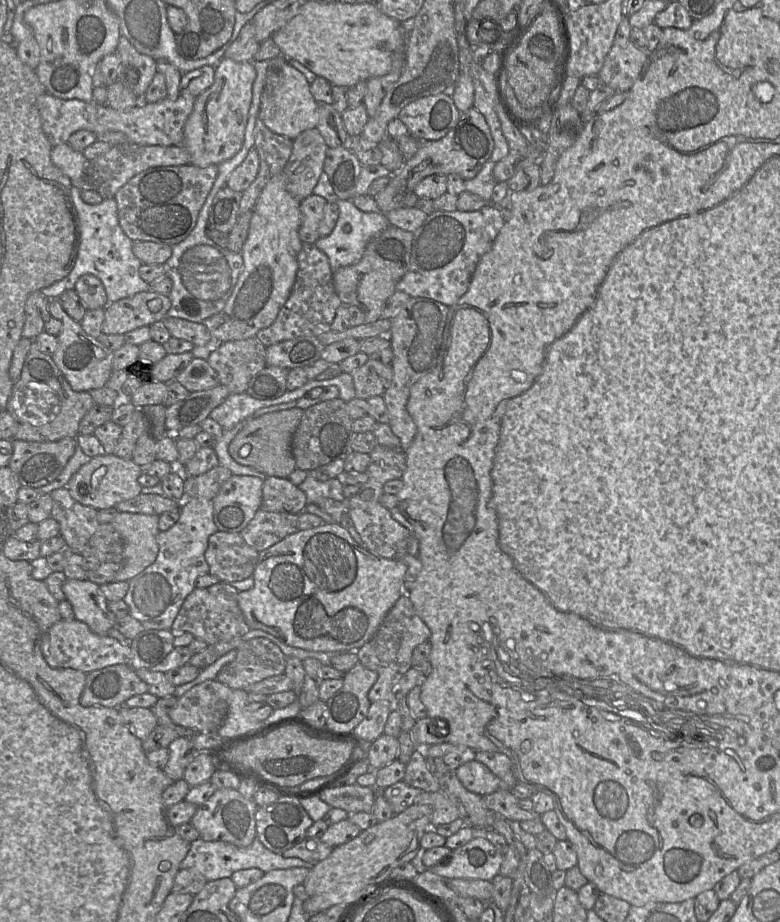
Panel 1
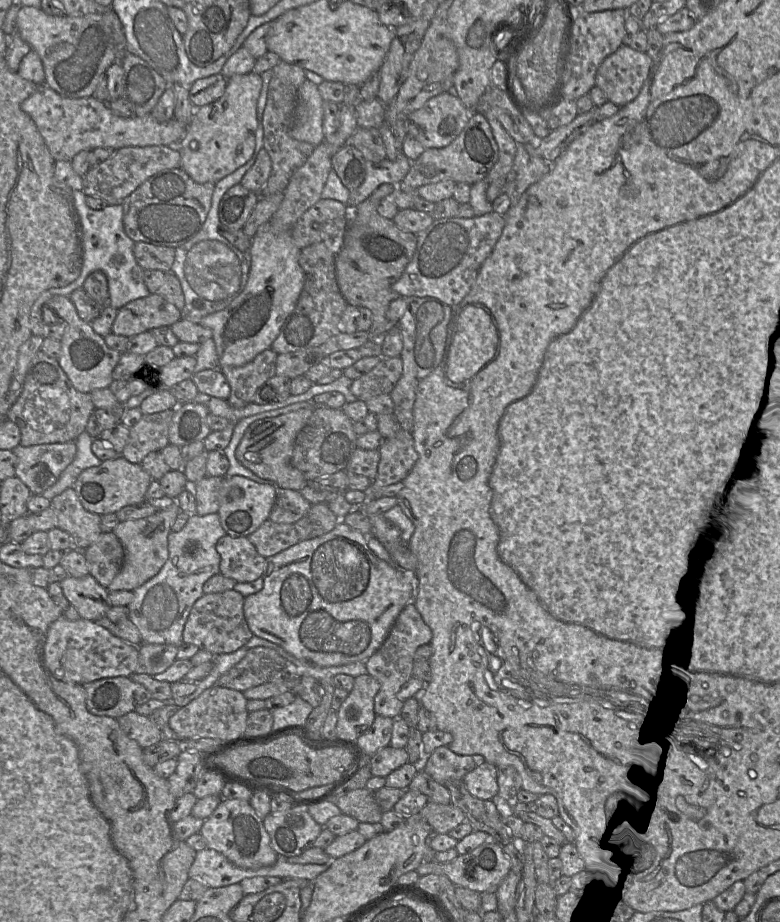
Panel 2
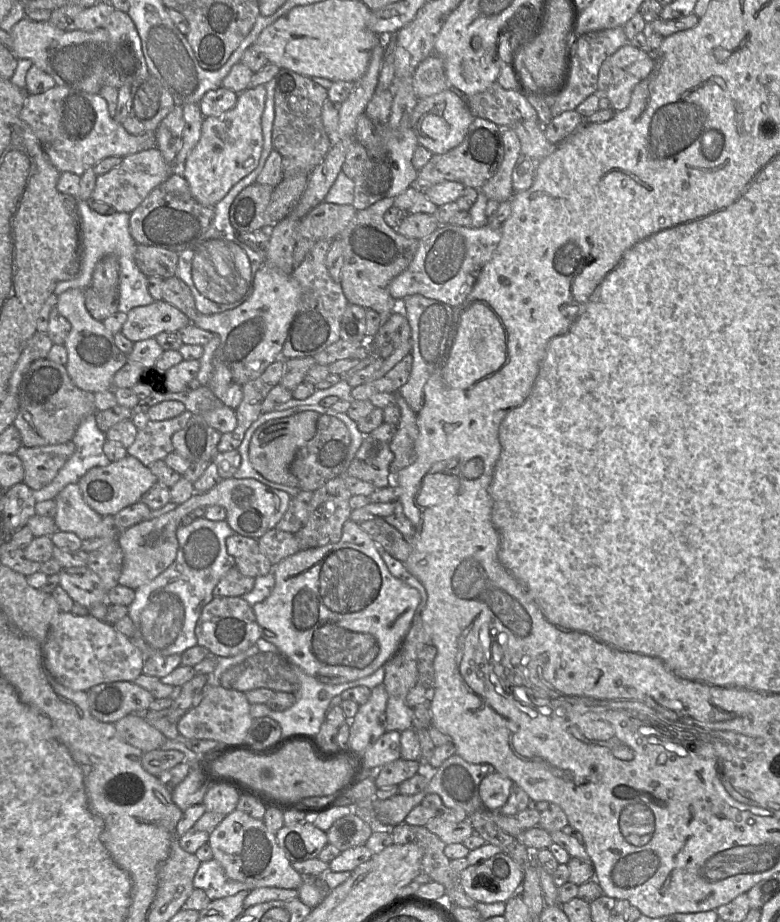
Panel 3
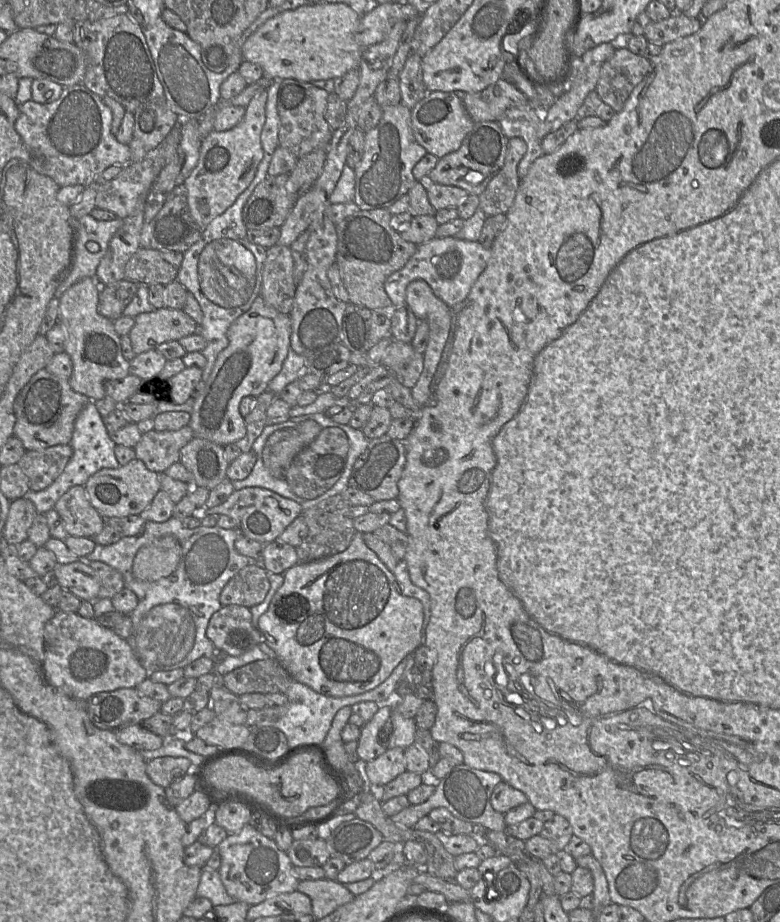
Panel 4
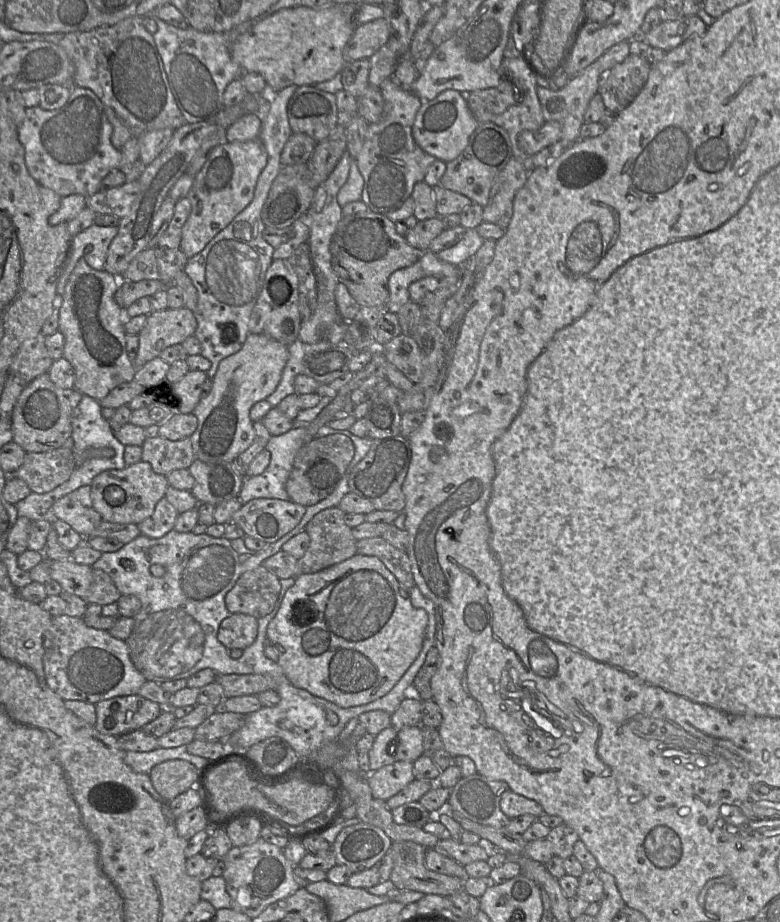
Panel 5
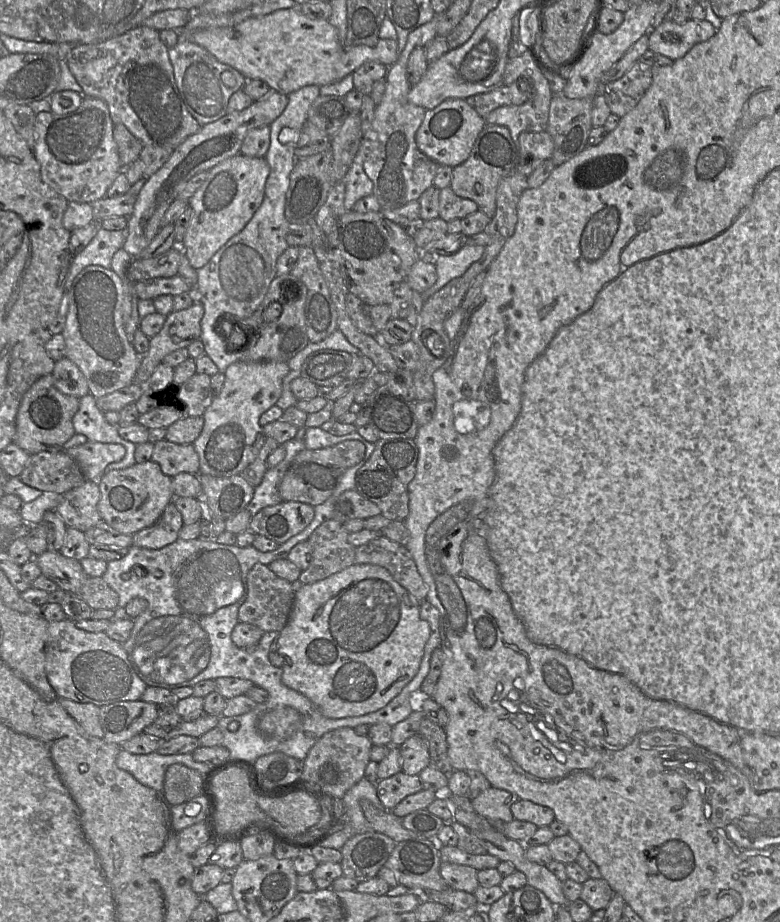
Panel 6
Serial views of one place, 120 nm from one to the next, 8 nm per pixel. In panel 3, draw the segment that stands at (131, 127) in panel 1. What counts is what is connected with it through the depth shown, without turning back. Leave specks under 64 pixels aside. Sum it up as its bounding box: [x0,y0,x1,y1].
[20,86,156,176]

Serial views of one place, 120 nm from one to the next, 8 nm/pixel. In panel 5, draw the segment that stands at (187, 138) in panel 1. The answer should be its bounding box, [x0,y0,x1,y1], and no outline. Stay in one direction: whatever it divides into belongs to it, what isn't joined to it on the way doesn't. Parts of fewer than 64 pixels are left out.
[180,138,267,258]

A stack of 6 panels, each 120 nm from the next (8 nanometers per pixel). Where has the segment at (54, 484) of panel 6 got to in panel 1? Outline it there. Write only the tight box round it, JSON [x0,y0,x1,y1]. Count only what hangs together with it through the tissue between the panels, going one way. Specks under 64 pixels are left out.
[8,438,76,489]

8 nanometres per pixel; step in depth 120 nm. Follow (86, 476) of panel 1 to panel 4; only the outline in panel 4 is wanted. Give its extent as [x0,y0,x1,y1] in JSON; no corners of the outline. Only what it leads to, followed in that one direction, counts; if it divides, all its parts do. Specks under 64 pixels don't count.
[84,458,161,519]

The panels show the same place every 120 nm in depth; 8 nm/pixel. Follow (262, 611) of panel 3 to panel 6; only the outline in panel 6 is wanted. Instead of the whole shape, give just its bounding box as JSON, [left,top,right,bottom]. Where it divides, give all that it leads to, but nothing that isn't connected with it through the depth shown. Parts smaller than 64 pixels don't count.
[276,564,430,719]

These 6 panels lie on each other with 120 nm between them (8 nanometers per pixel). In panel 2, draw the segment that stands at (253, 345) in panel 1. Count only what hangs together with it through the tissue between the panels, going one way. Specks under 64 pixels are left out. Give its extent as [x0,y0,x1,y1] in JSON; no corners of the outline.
[220,348,277,408]

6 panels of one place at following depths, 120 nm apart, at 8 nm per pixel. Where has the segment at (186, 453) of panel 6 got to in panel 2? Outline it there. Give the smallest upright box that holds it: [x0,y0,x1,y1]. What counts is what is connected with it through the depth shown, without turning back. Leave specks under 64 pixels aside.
[121,410,174,464]

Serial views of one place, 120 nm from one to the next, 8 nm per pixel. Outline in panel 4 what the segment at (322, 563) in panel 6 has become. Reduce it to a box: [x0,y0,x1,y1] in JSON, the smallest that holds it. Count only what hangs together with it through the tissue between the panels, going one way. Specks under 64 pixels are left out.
[296,495,356,564]

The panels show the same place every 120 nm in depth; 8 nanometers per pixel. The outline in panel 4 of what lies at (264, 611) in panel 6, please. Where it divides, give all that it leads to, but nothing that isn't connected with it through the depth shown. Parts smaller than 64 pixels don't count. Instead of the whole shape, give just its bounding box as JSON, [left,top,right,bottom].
[222,563,270,609]

